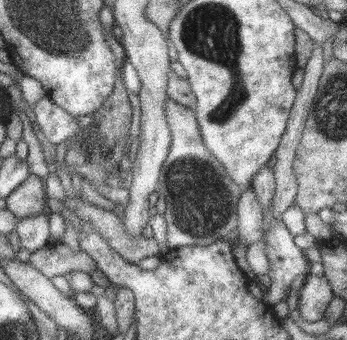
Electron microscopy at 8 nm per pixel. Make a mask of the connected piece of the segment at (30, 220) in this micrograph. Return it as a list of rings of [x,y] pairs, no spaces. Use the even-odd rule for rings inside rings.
[[[49,212],[37,216],[17,219],[16,233],[20,236],[22,248],[35,252],[50,242]]]

